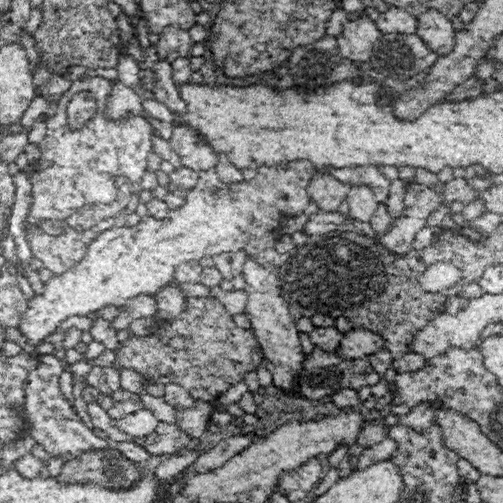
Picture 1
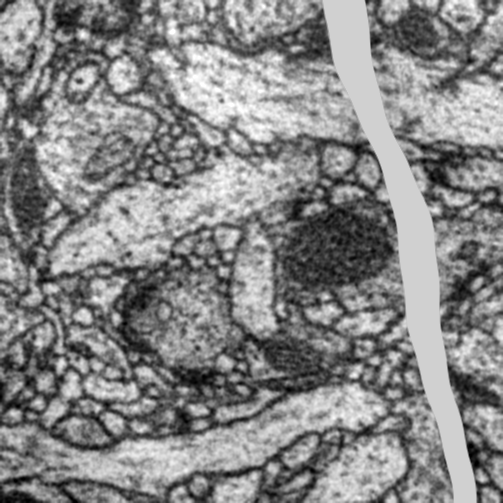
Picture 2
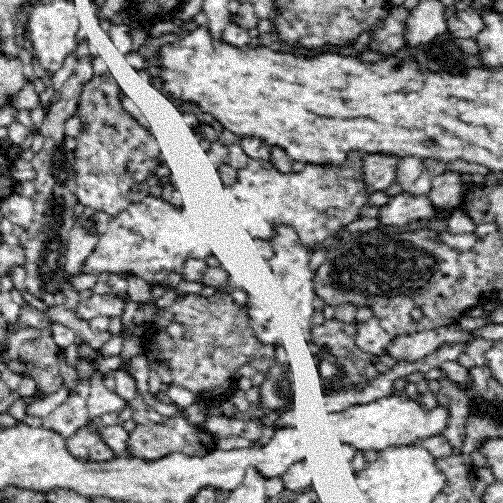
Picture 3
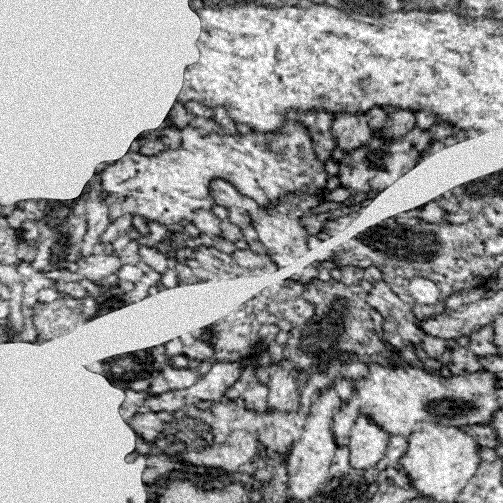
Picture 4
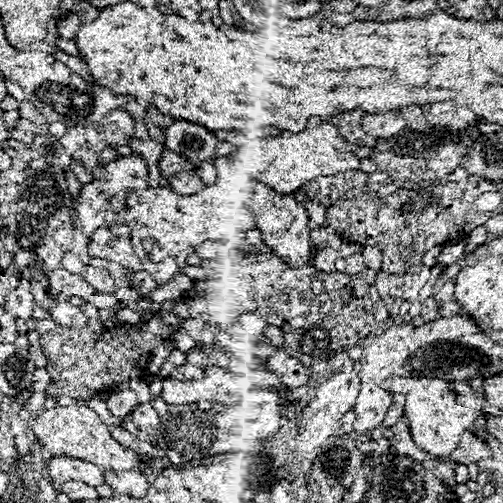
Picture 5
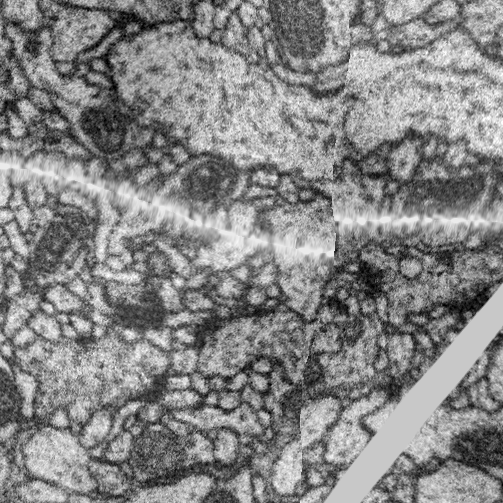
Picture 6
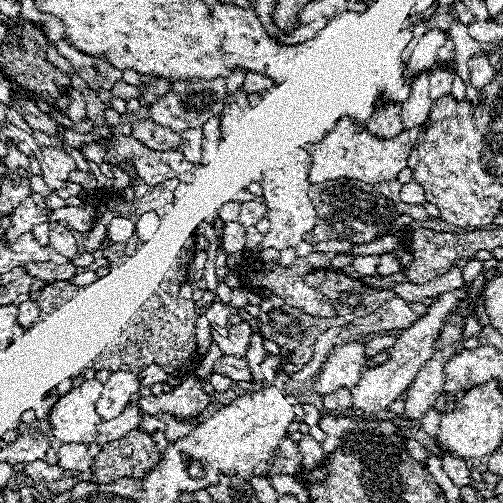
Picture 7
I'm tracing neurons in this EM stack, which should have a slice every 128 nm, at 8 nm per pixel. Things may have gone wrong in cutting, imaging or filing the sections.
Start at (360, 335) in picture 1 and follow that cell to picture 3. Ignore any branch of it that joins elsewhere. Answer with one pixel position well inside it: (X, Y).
(411, 348)

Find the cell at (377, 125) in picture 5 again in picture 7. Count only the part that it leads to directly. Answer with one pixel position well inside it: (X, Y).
(418, 109)

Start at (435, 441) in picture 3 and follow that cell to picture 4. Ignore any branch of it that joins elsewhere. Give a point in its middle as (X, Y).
(486, 436)

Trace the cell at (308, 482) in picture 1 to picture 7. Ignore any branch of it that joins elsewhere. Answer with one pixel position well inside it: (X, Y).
(382, 384)

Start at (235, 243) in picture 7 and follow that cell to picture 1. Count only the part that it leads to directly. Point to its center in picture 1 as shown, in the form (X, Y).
(187, 274)

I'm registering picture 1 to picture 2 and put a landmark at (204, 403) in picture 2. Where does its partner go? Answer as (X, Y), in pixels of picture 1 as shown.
(222, 430)

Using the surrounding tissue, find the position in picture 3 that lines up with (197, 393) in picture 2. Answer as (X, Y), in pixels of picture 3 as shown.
(210, 414)

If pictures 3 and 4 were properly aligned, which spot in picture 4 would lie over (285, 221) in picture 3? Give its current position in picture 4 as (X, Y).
(232, 185)

